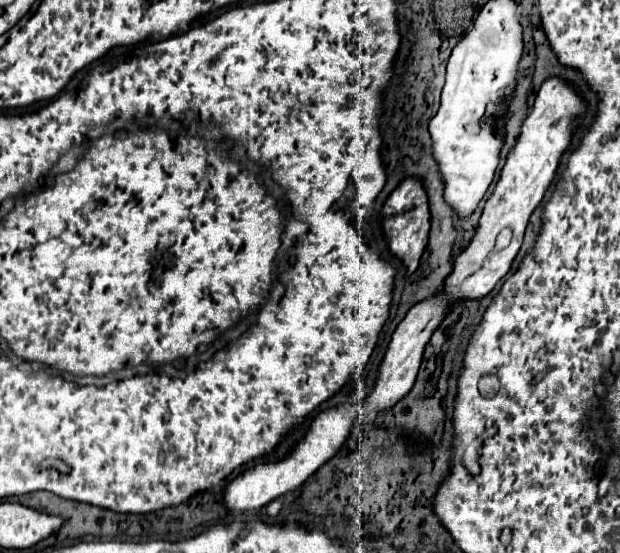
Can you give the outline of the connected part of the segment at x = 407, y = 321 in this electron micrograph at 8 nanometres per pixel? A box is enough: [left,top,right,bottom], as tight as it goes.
[363,77,585,419]

